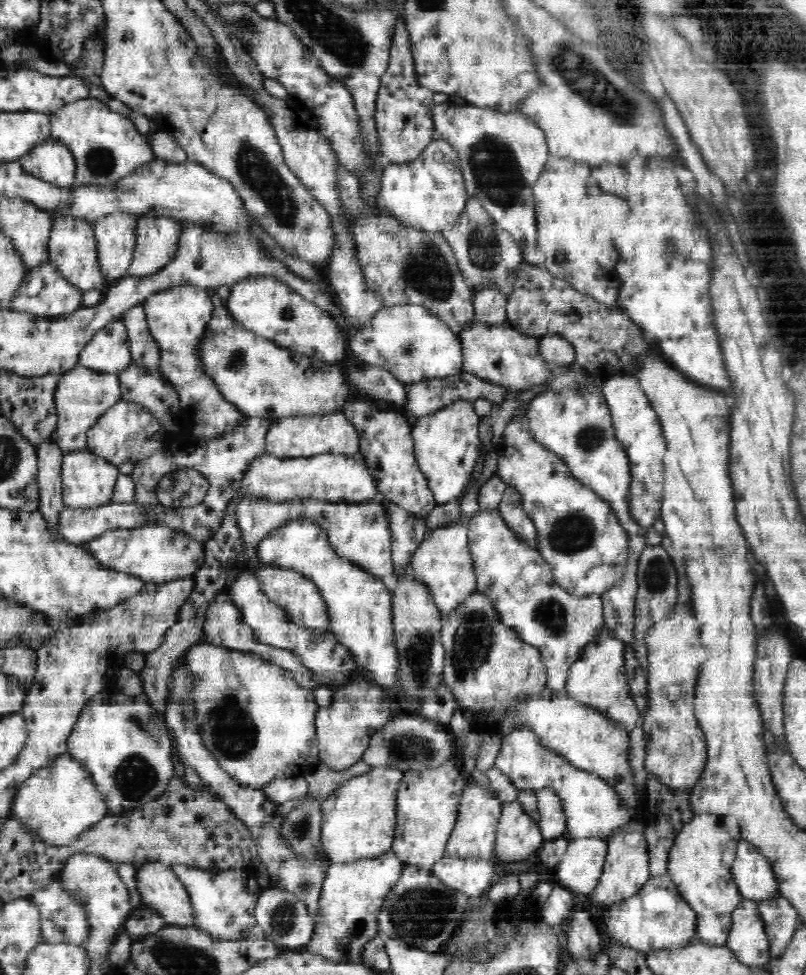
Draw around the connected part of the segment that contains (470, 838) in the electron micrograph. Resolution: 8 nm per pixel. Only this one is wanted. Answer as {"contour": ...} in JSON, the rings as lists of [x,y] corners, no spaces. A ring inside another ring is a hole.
{"contour":[[[476,781],[466,785],[462,792],[457,821],[445,848],[446,856],[466,858],[472,861],[490,860],[496,849],[497,824],[502,805],[503,802],[492,790],[484,788]]]}

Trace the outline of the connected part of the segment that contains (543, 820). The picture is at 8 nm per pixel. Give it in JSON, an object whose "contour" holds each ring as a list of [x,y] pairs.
{"contour":[[[550,787],[539,788],[536,792],[538,823],[545,840],[567,836],[567,818],[563,811],[562,799]]]}

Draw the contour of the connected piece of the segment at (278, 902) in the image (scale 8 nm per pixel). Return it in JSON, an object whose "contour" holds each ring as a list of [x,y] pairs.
{"contour":[[[276,887],[263,889],[259,894],[255,907],[255,918],[257,930],[262,936],[288,950],[297,950],[307,946],[316,926],[316,922],[312,921],[304,904],[296,901],[293,894],[287,890]]]}

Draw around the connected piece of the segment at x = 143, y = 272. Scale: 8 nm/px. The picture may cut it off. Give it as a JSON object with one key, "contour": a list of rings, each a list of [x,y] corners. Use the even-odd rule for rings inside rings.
{"contour":[[[153,214],[131,215],[135,217],[135,249],[128,269],[130,276],[148,276],[158,272],[170,262],[180,248],[182,226],[170,217]]]}

